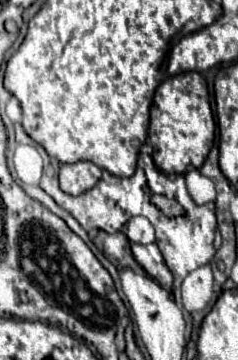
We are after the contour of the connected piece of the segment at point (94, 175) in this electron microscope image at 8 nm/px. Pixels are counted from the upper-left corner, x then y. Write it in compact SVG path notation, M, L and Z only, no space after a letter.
M91 161L61 165L61 171L59 171L61 191L67 195L73 195L73 197L93 189L99 179L101 179L101 169Z

